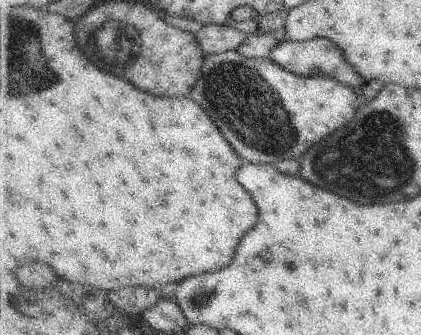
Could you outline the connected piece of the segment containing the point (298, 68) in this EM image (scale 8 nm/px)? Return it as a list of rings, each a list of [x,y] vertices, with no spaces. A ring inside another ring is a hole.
[[[316,37],[316,39],[305,42],[287,39],[280,47],[276,47],[270,53],[270,58],[276,63],[280,63],[284,69],[306,77],[332,77],[332,79],[337,79],[342,85],[350,85],[350,87],[357,89],[364,85],[364,77],[360,77],[356,73],[356,69],[352,69],[352,65],[344,59],[344,51],[332,39]]]

